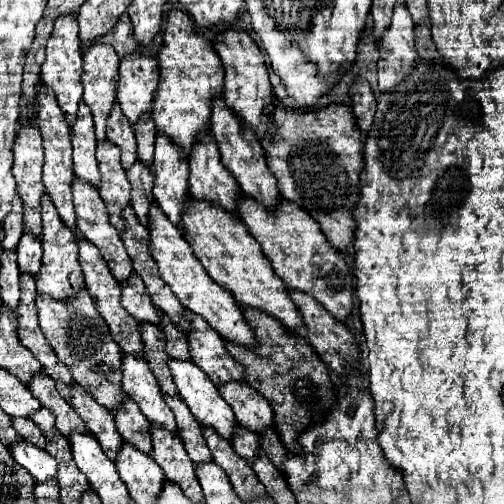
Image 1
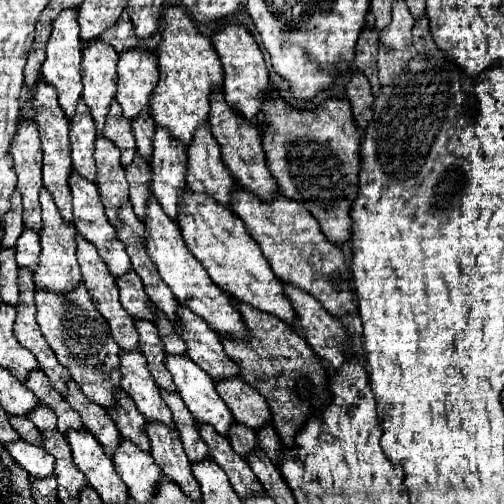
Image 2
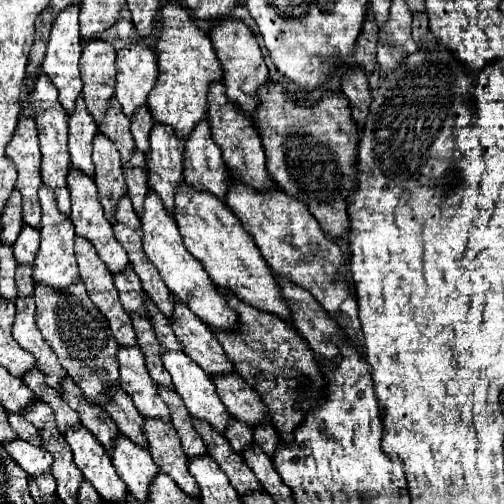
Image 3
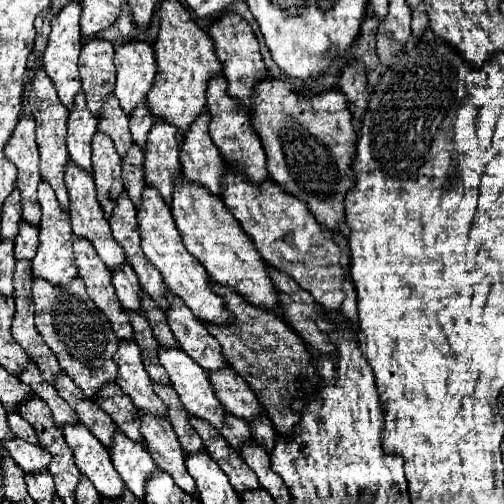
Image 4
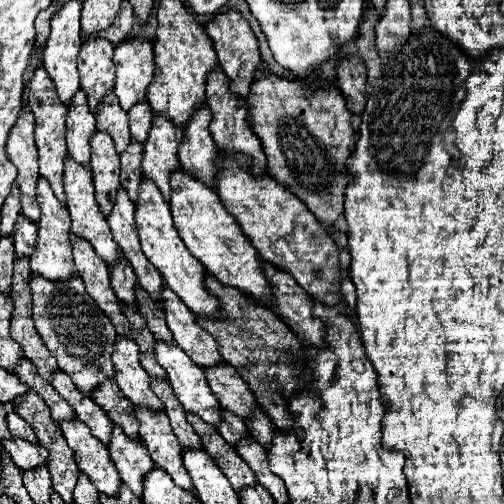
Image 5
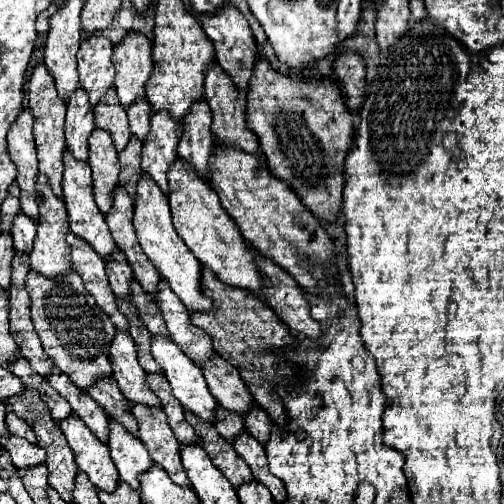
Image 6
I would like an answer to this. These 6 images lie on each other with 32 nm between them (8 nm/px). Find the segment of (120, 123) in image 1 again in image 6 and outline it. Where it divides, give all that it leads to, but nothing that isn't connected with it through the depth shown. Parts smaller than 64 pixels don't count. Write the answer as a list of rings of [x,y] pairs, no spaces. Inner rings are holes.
[[[110,88],[102,100],[94,108],[94,118],[96,118],[96,128],[110,132],[114,146],[118,152],[122,152],[130,140],[130,128],[128,128],[128,116],[124,108],[118,102],[116,90]]]

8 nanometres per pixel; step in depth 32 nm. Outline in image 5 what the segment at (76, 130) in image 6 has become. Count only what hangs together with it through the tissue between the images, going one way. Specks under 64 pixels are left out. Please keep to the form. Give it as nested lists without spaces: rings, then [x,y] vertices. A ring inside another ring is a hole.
[[[78,90],[72,98],[72,104],[68,106],[68,118],[66,118],[66,142],[68,142],[68,154],[80,164],[90,166],[90,138],[96,132],[96,118],[88,108],[86,94]]]

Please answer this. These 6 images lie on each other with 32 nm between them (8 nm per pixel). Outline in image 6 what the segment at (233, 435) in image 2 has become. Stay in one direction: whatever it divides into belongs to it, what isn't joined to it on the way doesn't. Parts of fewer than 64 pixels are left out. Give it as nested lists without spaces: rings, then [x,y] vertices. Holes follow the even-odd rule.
[[[218,406],[216,416],[218,416],[218,420],[216,420],[216,430],[218,430],[218,434],[220,434],[224,440],[234,442],[242,432],[246,432],[244,420],[242,420],[242,416],[238,416],[236,412],[230,412],[230,410],[224,410],[224,408]]]

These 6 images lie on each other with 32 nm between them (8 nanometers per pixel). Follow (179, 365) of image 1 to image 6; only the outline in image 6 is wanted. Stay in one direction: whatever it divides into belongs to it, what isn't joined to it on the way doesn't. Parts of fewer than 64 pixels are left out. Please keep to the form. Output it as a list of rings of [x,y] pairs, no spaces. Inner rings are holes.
[[[152,336],[152,356],[162,366],[164,376],[170,382],[172,392],[174,392],[176,400],[184,406],[184,410],[194,412],[196,416],[200,416],[206,422],[216,422],[218,402],[208,390],[208,384],[204,380],[202,368],[196,362],[192,362],[188,356],[184,356],[184,352],[180,352],[180,348],[170,338],[162,338],[162,336]]]

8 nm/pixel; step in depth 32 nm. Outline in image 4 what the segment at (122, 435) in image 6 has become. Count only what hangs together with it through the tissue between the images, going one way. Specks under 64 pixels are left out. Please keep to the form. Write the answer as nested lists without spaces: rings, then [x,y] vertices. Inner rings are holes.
[[[116,432],[112,444],[112,464],[120,478],[124,480],[126,488],[138,498],[144,500],[146,496],[146,482],[158,470],[152,456],[148,454],[144,444],[136,444],[122,432]]]

